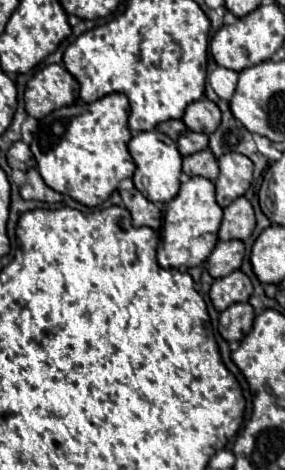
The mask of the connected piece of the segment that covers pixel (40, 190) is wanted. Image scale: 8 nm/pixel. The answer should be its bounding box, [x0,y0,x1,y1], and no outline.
[20,169,62,203]

